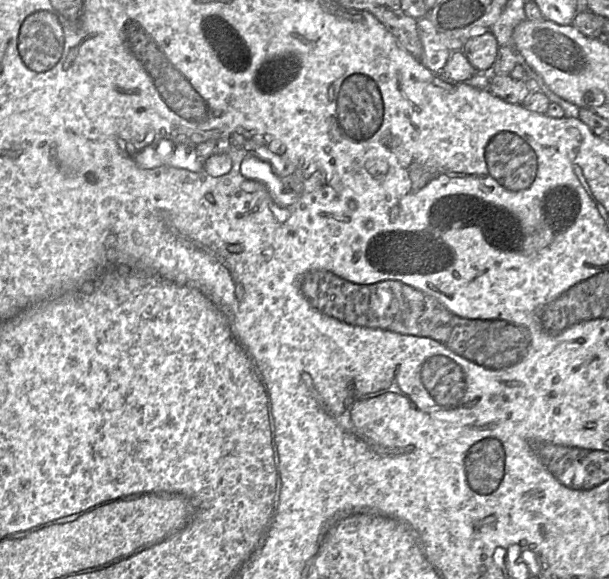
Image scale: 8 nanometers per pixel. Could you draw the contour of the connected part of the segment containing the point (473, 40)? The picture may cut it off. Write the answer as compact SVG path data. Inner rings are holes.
M487 31L471 37L461 51L477 72L490 73L499 47L493 33Z

